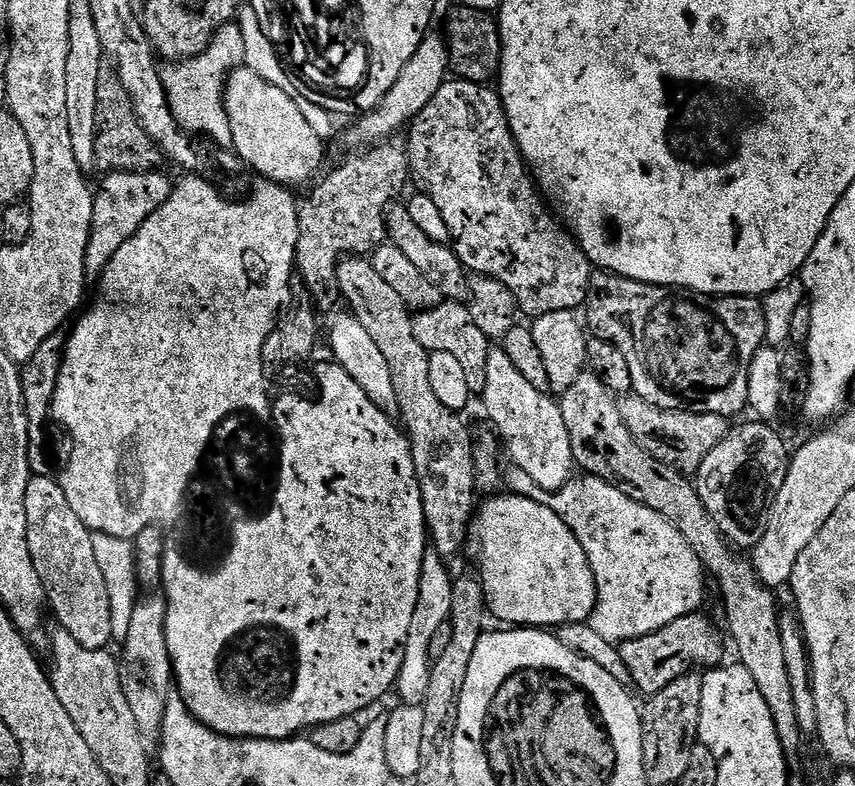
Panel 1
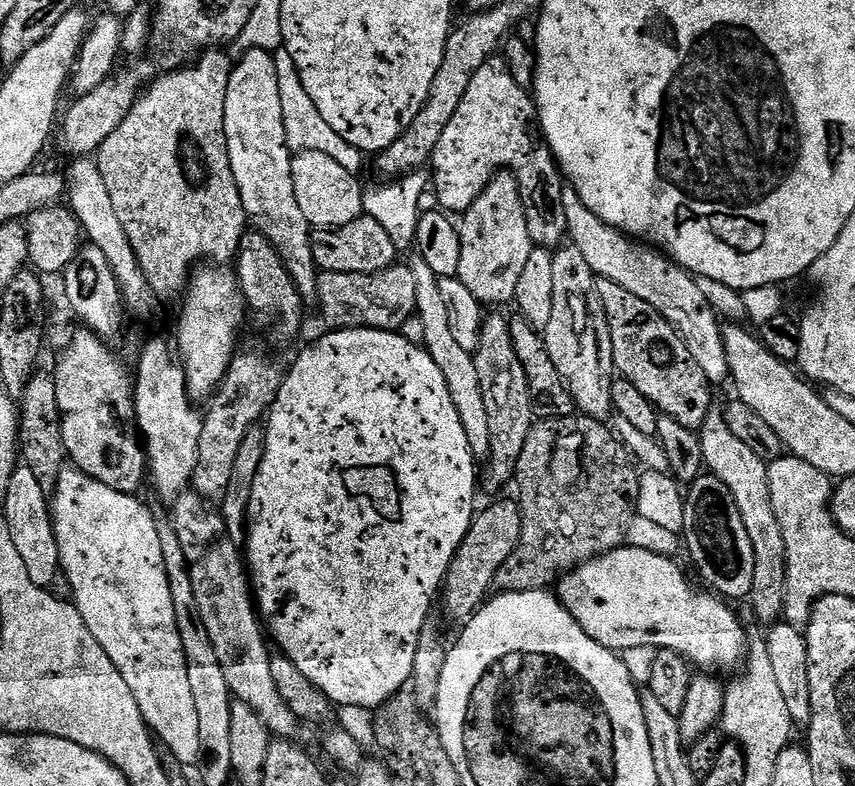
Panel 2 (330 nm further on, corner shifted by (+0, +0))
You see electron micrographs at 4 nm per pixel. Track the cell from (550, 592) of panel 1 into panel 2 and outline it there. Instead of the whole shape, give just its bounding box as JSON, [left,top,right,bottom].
[558,546,746,670]

